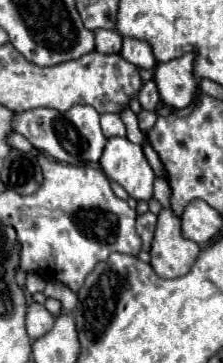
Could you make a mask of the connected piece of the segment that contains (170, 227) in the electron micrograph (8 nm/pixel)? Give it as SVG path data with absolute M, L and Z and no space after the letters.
M161 209L157 215L155 239L151 245L151 267L159 277L181 277L195 263L201 247L185 239L181 233L181 219L171 213L171 209Z

